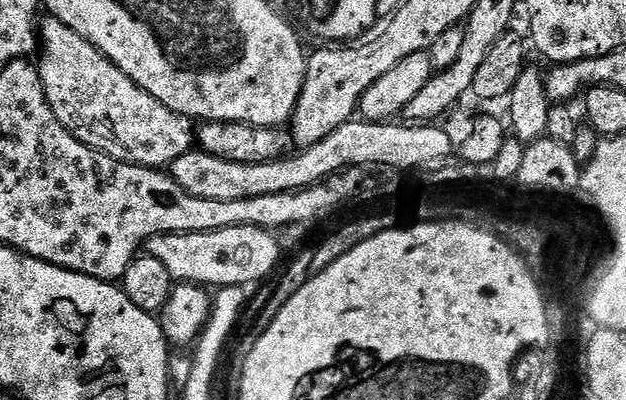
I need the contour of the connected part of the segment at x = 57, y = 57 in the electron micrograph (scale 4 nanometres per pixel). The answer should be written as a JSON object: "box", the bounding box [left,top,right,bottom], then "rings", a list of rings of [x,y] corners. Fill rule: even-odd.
{"box":[37,19,193,169],"rings":[[[44,19],[44,23],[43,20],[41,23],[43,56],[40,57],[39,63],[37,62],[37,70],[57,121],[61,121],[61,125],[70,135],[77,136],[86,147],[92,147],[102,155],[117,160],[118,163],[132,163],[134,167],[167,169],[174,159],[192,150],[193,135],[191,131],[187,132],[188,124],[184,116],[176,115],[142,91],[127,75],[108,62],[91,43],[87,43],[59,19]]]}

